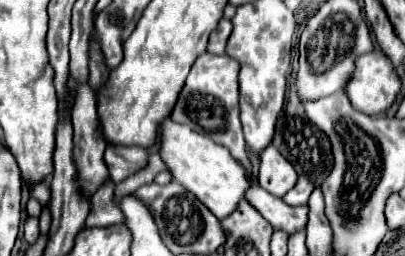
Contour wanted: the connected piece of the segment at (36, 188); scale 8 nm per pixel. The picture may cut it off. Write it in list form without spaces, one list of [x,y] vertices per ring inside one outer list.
[[[42,182],[32,186],[30,196],[36,198],[42,206],[47,206],[51,198],[51,189],[48,182]]]

